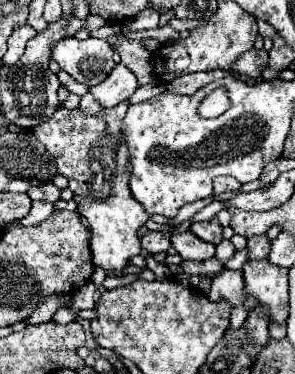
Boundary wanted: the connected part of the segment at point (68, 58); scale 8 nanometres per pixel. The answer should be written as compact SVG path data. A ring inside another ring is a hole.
M64 38L52 48L52 58L64 68L76 82L96 86L112 72L116 62L112 60L114 48L106 40L98 38Z

